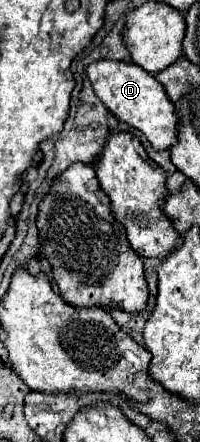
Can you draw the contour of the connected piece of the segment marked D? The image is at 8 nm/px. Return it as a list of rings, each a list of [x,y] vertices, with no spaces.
[[[95,61],[87,67],[87,77],[93,85],[95,95],[105,107],[121,121],[139,129],[155,149],[169,149],[177,139],[177,117],[173,103],[169,101],[163,85],[145,69],[125,61]]]

